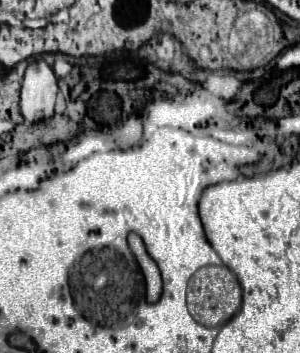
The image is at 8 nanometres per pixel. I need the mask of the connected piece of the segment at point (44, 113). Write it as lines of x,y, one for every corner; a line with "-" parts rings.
32,62
26,68
22,82
20,110
26,122
42,122
54,116
58,84
52,68
46,62

